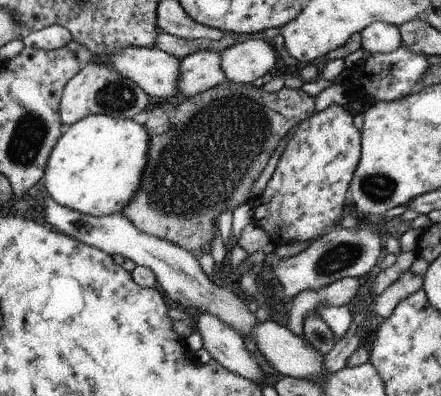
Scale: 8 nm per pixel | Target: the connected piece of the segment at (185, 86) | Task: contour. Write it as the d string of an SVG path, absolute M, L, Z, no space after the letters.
M212 50L194 52L181 61L179 95L195 96L227 79L221 66L221 53Z

